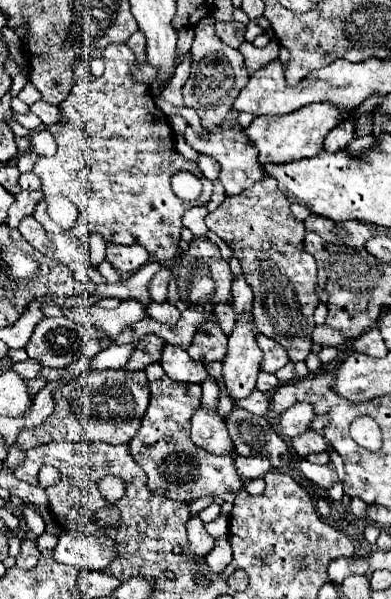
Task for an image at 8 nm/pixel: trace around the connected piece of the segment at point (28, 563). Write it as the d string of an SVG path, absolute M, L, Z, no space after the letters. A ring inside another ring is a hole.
M24 539L24 541L22 541L20 555L16 557L16 565L26 571L26 569L36 567L38 559L40 559L40 553L38 553L38 549L36 549L36 543L30 541L30 539Z

